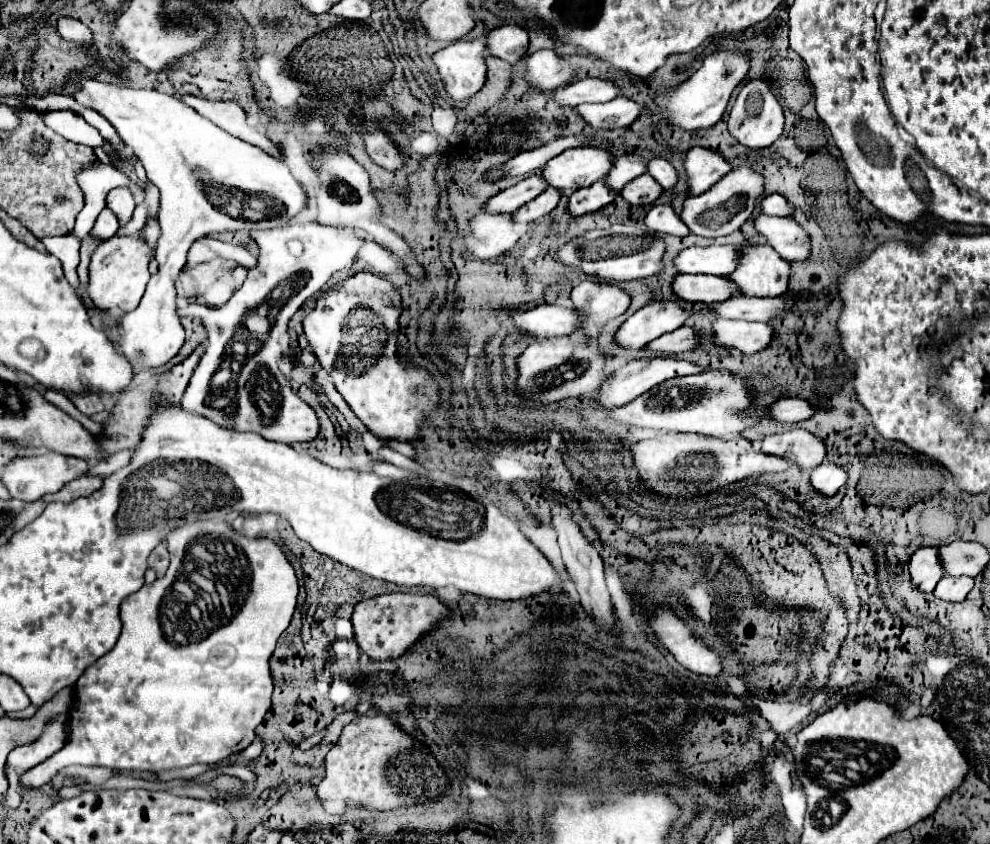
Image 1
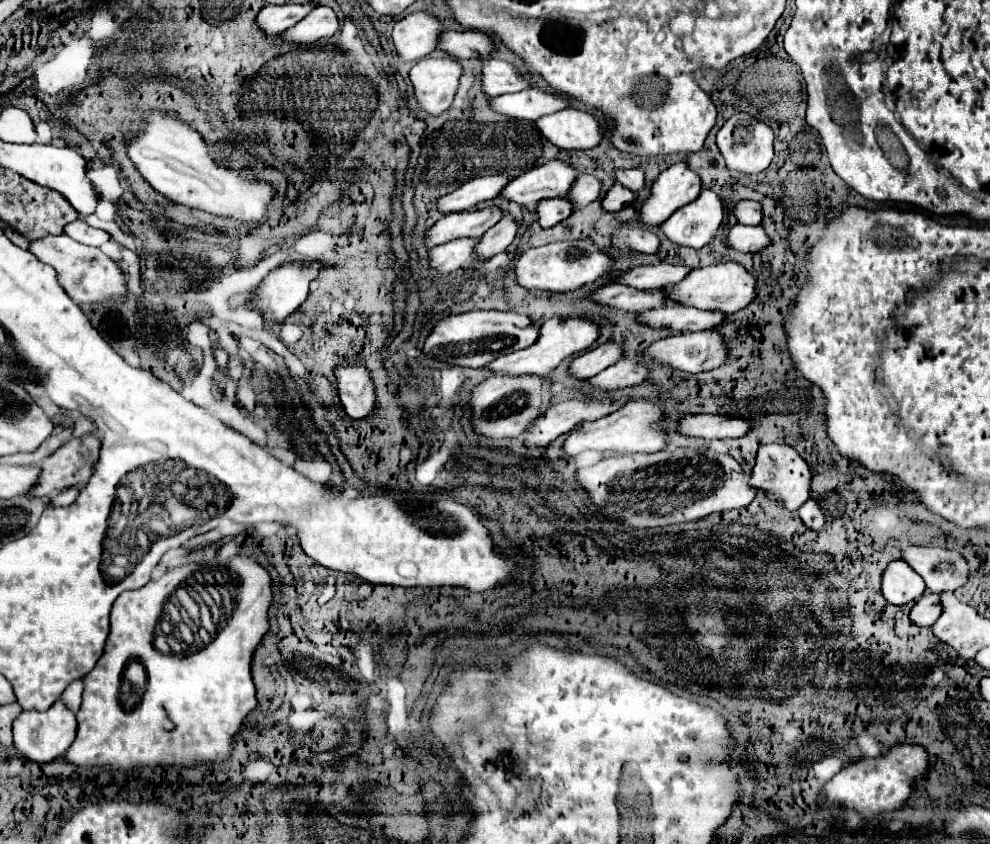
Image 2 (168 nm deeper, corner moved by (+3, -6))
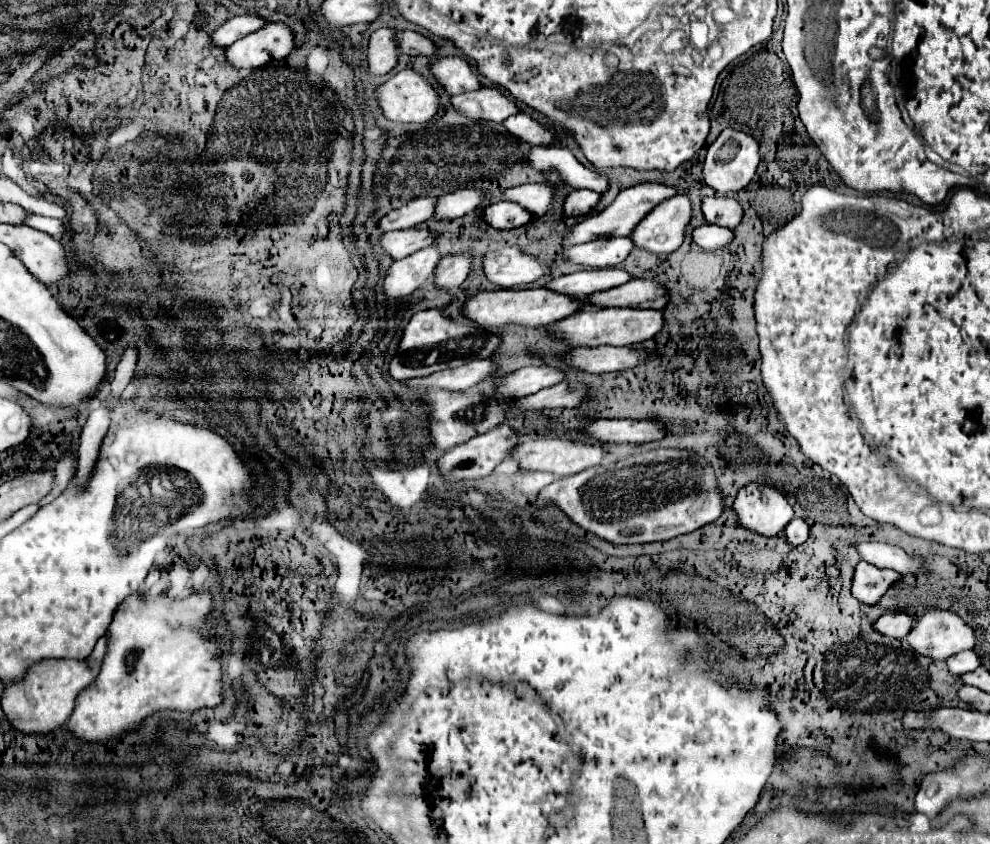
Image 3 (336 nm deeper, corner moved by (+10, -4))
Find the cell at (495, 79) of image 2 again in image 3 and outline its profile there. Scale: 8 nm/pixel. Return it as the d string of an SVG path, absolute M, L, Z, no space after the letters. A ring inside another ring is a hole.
M459 56L431 60L429 70L433 74L435 84L447 94L463 94L481 88L475 70Z

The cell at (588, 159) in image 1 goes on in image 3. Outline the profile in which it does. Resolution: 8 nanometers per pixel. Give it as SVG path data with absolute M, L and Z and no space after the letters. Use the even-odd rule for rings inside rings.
M457 190L437 198L433 220L455 220L473 212L483 198L483 190Z

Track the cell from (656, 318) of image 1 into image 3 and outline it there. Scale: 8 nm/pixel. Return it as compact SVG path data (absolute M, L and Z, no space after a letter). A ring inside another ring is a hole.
M541 366L541 368L521 368L515 370L511 374L505 374L497 380L497 394L503 400L513 400L513 398L521 398L521 396L529 396L535 394L543 388L549 388L553 384L559 384L565 378L565 370L563 368L555 368L555 366Z

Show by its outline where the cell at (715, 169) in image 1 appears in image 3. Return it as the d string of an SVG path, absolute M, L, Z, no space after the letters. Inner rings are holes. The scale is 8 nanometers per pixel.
M637 184L633 188L621 190L617 194L617 198L601 212L587 216L585 220L577 222L575 226L569 228L569 232L563 236L561 246L575 246L575 244L583 244L583 242L591 242L591 240L599 240L599 238L617 238L617 236L629 236L631 230L635 228L635 222L639 222L639 218L643 218L643 214L647 214L647 210L651 210L651 206L663 202L663 198L675 196L677 190L665 184Z

